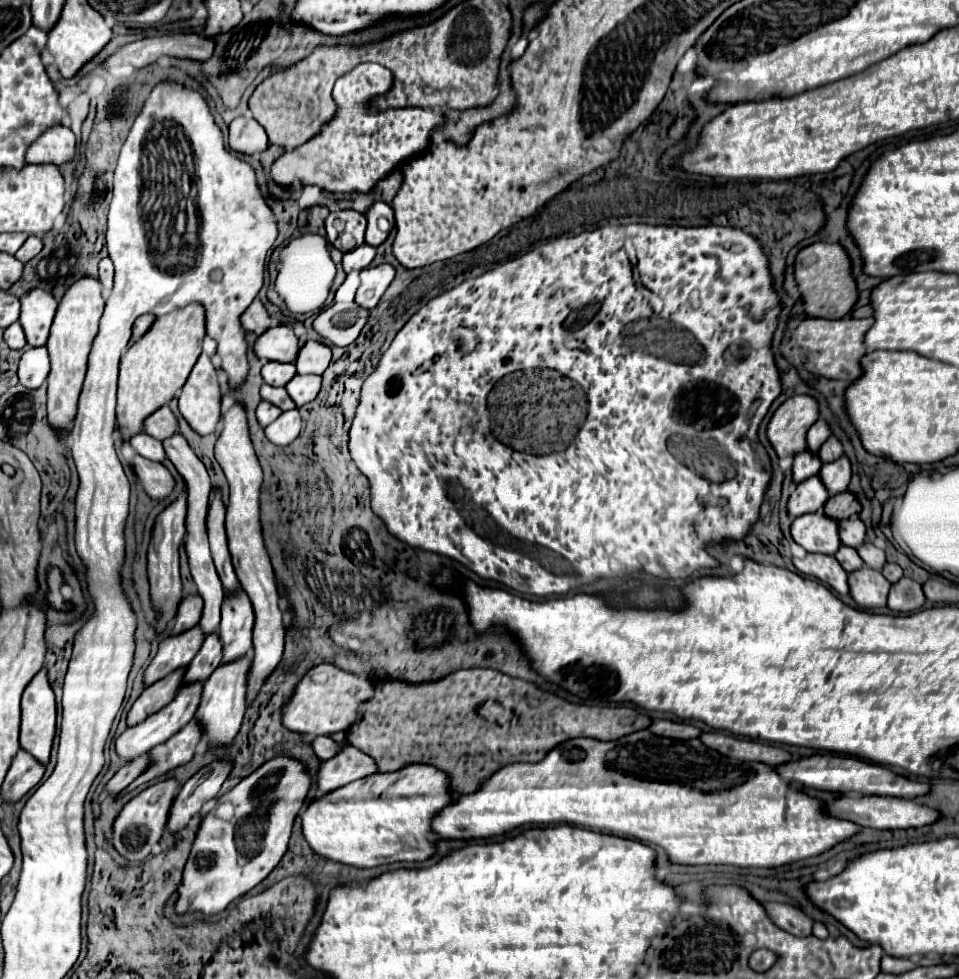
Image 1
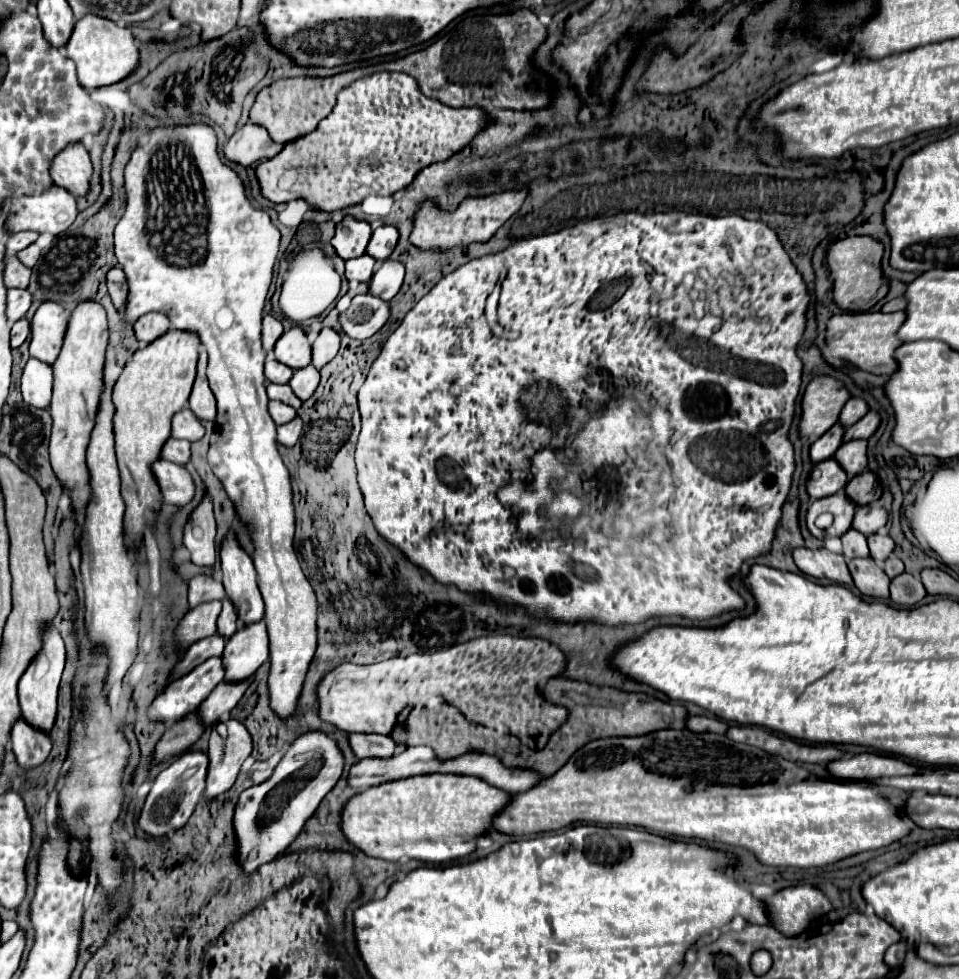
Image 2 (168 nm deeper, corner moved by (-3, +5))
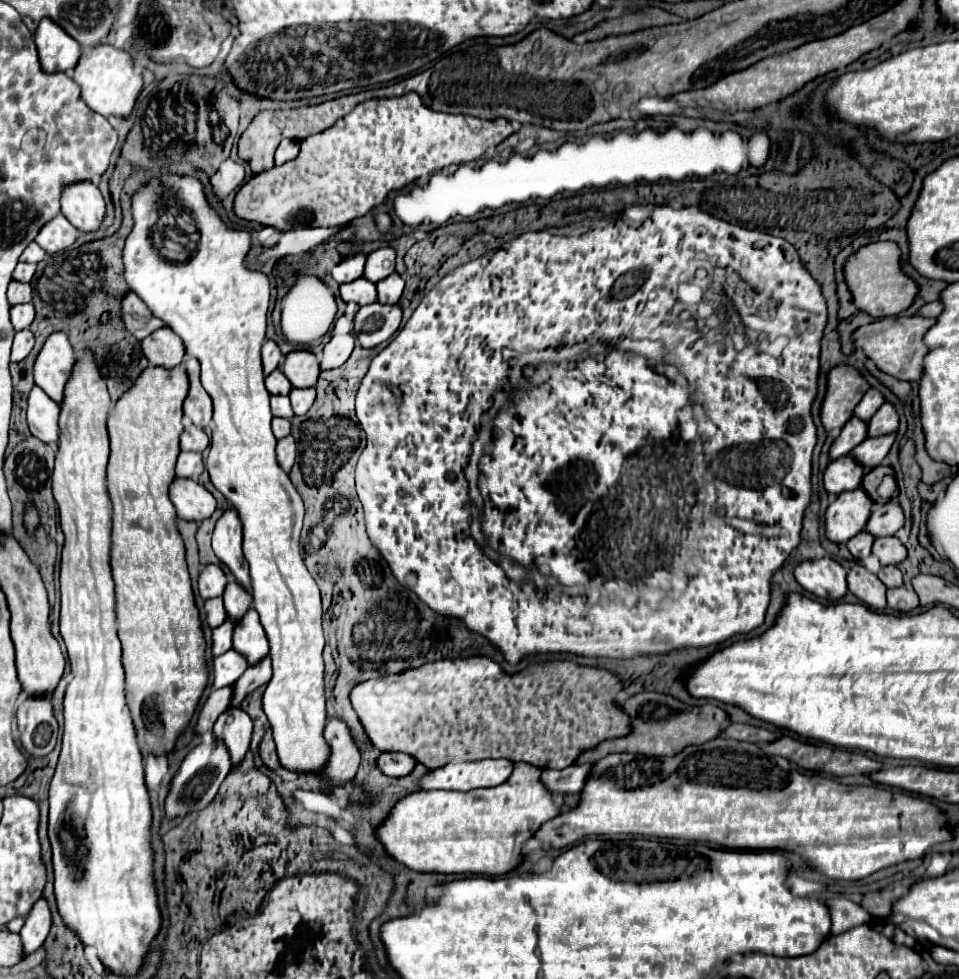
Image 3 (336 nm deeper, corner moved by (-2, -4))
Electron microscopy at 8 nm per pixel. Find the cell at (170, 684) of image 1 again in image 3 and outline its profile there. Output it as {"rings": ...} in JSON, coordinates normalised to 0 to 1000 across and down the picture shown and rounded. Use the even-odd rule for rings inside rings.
{"rings":[[[236,631],[234,637],[229,637],[227,641],[223,641],[223,646],[221,646],[221,654],[223,654],[221,668],[223,670],[229,670],[229,668],[234,668],[236,664],[242,662],[242,646],[244,646],[244,639],[246,639],[246,635],[242,631]]]}

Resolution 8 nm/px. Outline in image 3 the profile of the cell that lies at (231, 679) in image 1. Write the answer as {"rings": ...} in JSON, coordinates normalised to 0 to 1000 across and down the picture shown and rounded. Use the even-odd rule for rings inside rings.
{"rings":[[[261,621],[254,631],[246,637],[244,664],[250,664],[250,668],[259,672],[261,680],[279,668],[279,654],[265,621]]]}

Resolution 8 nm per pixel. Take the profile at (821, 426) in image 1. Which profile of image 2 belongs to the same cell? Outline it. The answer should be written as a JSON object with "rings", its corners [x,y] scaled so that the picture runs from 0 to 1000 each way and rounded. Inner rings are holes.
{"rings":[[[885,408],[885,410],[879,414],[873,432],[879,434],[879,436],[885,436],[885,434],[889,434],[894,428],[898,428],[902,422],[904,422],[902,410],[898,410],[898,408]]]}

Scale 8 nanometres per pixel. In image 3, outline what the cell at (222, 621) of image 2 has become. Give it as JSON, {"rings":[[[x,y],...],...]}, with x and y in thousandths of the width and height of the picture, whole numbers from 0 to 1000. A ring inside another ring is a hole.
{"rings":[[[242,592],[242,594],[236,597],[234,619],[236,619],[238,629],[250,633],[259,625],[261,617],[263,617],[263,607],[252,597],[248,597],[246,592]]]}

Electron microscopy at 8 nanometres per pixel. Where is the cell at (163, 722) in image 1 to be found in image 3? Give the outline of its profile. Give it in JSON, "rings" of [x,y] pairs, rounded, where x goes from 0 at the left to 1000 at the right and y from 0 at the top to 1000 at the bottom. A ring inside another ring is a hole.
{"rings":[[[244,662],[229,668],[223,676],[223,703],[231,703],[231,701],[240,701],[246,697],[246,693],[250,693],[250,688],[254,688],[254,684],[259,682],[259,674],[254,668],[246,666]]]}

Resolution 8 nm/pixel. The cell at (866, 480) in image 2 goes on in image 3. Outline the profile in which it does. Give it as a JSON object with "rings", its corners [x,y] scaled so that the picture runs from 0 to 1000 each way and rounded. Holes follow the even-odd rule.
{"rings":[[[913,476],[913,478],[909,478],[909,480],[901,486],[901,490],[899,490],[899,498],[905,503],[907,509],[911,509],[911,513],[920,513],[918,507],[913,505],[913,498],[918,496],[918,492],[920,492],[920,488],[922,488],[924,484],[932,484],[932,480],[930,480],[928,476]]]}

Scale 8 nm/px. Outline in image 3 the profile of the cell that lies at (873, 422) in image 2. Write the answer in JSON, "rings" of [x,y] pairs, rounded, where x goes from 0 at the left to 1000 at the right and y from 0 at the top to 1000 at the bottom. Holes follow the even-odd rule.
{"rings":[[[922,411],[918,415],[918,419],[909,425],[909,429],[905,431],[905,445],[918,445],[918,443],[926,443],[926,441],[934,441],[936,439],[936,421],[934,415],[928,411]]]}

